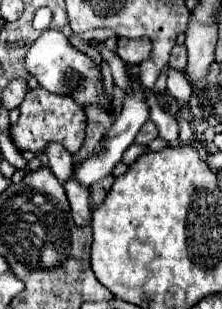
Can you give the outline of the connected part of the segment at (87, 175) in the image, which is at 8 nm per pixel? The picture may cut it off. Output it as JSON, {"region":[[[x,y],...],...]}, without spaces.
{"region":[[[128,72],[128,76],[130,76],[130,80],[132,80],[132,94],[126,96],[122,114],[116,118],[116,122],[110,126],[110,130],[108,130],[108,132],[104,134],[104,138],[100,140],[100,144],[102,144],[100,152],[94,150],[94,154],[92,154],[90,158],[86,158],[86,160],[74,164],[74,180],[78,180],[84,188],[90,188],[92,184],[96,184],[96,182],[100,182],[100,180],[104,180],[104,178],[108,178],[108,176],[112,174],[114,166],[122,160],[124,150],[134,142],[134,136],[138,134],[140,126],[148,120],[148,104],[146,104],[146,100],[144,100],[142,88],[140,88],[140,84],[132,78],[130,72]]]}

